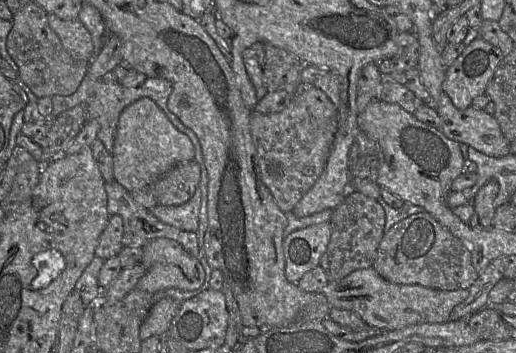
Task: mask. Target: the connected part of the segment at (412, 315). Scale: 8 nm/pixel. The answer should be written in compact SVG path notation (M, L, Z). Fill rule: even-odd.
M374 267L360 269L348 276L329 282L321 291L330 308L346 309L357 313L363 321L382 331L397 330L422 323L444 323L455 306L469 296L469 289L439 290L421 285L396 284L380 276Z

